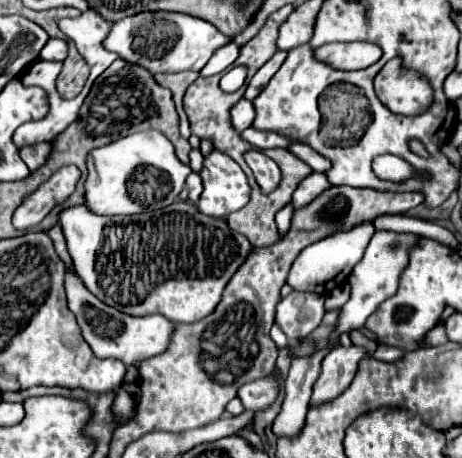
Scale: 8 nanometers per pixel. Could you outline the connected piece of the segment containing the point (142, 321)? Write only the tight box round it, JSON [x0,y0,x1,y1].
[65,273,175,365]

